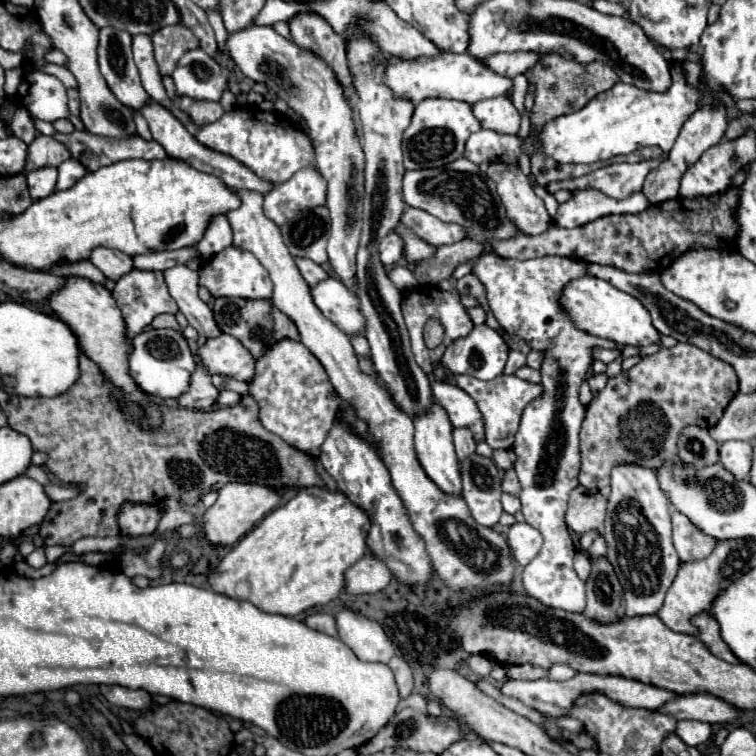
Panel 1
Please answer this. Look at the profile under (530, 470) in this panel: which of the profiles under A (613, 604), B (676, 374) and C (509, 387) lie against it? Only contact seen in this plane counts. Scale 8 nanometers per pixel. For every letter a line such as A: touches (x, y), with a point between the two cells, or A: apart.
A: touches (585, 596)
B: touches (579, 445)
C: touches (523, 411)

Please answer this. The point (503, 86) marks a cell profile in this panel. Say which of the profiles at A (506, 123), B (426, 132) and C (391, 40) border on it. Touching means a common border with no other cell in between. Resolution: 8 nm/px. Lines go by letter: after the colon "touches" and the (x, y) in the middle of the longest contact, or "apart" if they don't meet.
A: touches (489, 98)
B: touches (445, 98)
C: touches (414, 59)

